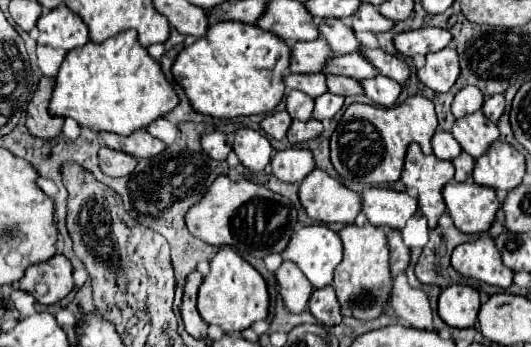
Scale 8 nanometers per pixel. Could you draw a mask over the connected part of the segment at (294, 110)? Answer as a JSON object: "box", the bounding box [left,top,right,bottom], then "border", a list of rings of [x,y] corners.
{"box":[287,90,315,122],"border":[[[291,90],[289,96],[287,96],[287,112],[289,112],[291,118],[303,120],[303,122],[309,120],[313,106],[315,106],[315,100],[311,96],[305,96],[303,92]]]}

